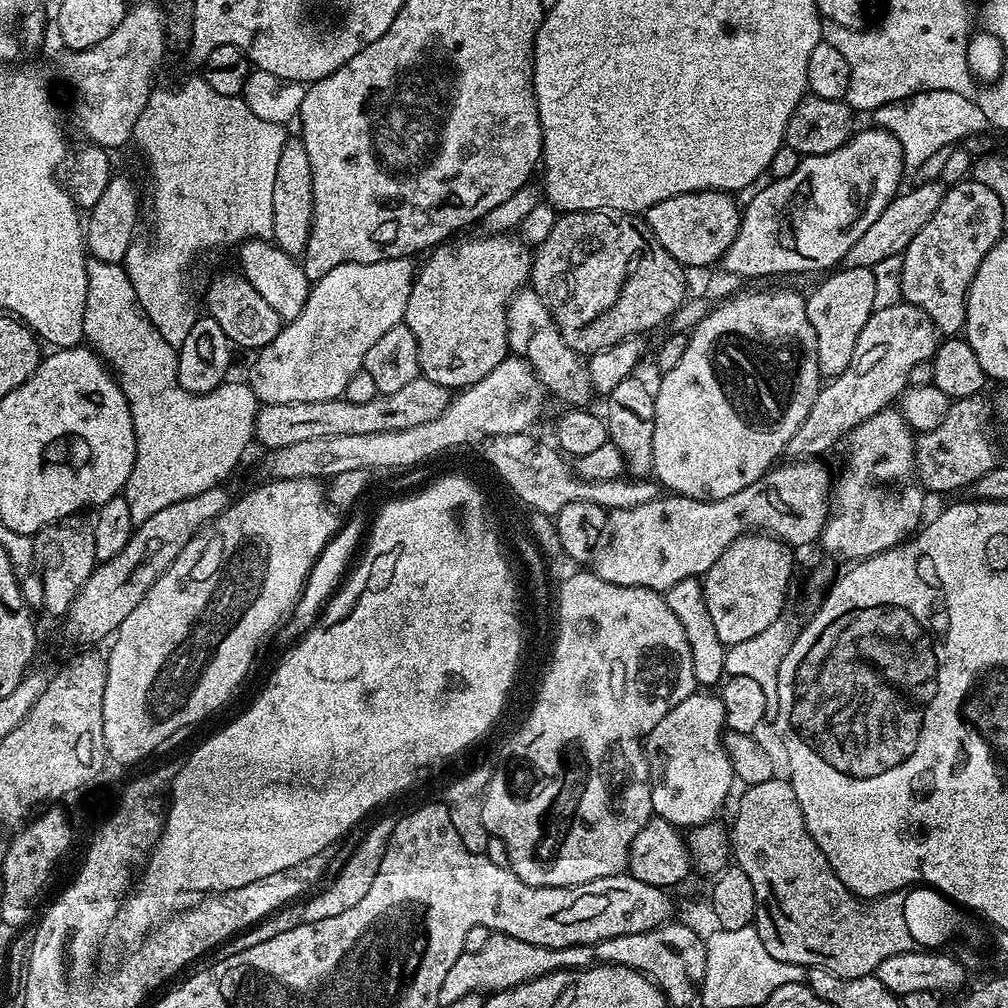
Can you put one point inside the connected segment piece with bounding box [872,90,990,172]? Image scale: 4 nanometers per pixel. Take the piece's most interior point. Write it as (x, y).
(925, 122)

